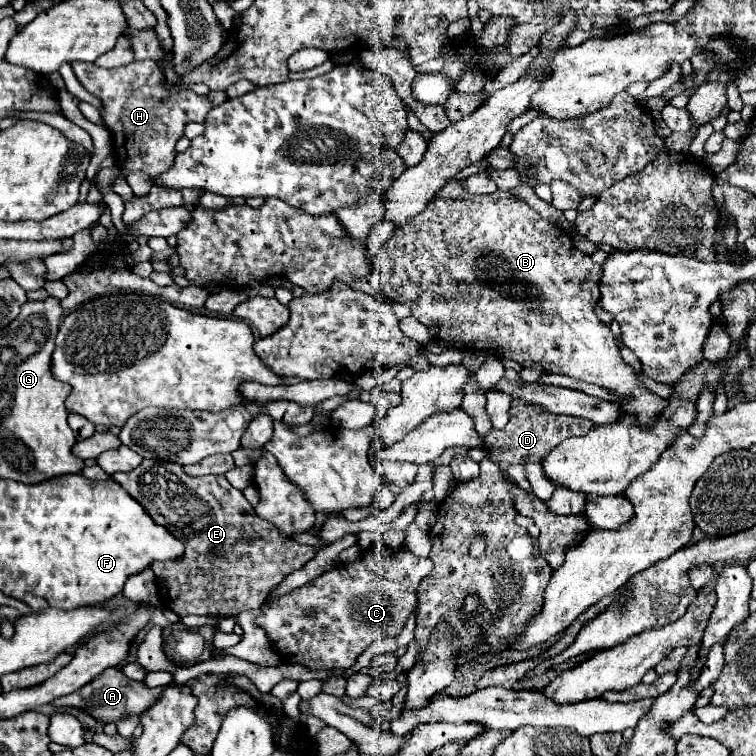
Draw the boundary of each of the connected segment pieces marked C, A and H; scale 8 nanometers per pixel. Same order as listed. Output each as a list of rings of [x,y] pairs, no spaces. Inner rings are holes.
[[[406,545],[400,547],[386,547],[366,553],[360,561],[356,563],[340,563],[332,571],[326,571],[312,583],[294,589],[288,595],[278,597],[266,613],[258,619],[258,623],[266,629],[268,639],[272,645],[276,645],[276,651],[286,659],[286,663],[298,663],[304,665],[312,671],[320,669],[332,669],[332,667],[352,667],[356,663],[356,657],[374,641],[382,637],[396,637],[402,627],[406,617],[414,611],[416,607],[416,591],[420,581],[432,571],[432,561],[424,557],[416,557],[414,553],[408,551]],[[304,609],[320,609],[320,617],[300,617]]]
[[[106,669],[104,673],[100,673],[100,677],[92,679],[88,685],[80,687],[78,691],[74,691],[62,699],[56,699],[56,705],[80,707],[80,709],[86,709],[92,717],[96,717],[102,723],[116,723],[130,713],[140,715],[144,709],[148,709],[148,705],[152,705],[152,701],[156,701],[156,693],[160,693],[160,687],[148,689],[144,683],[124,677],[120,669]]]
[[[134,61],[118,69],[102,69],[94,63],[72,63],[80,85],[102,101],[102,125],[110,131],[114,147],[114,163],[102,167],[96,175],[96,189],[112,191],[114,179],[132,171],[144,171],[152,179],[174,165],[174,145],[184,135],[184,127],[192,121],[204,123],[214,107],[208,95],[198,95],[190,89],[170,93],[164,85],[164,75],[154,61]]]

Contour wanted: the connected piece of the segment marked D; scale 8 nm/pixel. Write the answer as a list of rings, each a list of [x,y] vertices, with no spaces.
[[[512,401],[508,425],[502,431],[492,431],[492,437],[486,437],[484,445],[488,449],[488,457],[496,463],[502,463],[504,467],[520,461],[534,463],[534,461],[542,461],[556,445],[560,445],[560,441],[574,435],[586,435],[592,425],[594,423],[588,419],[556,415],[544,409],[536,409],[532,405],[524,405],[524,401]]]

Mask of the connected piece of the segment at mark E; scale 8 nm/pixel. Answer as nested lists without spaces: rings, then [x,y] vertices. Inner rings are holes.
[[[144,459],[136,469],[128,473],[114,473],[114,481],[118,481],[124,491],[134,497],[146,513],[162,525],[170,535],[184,543],[184,555],[172,561],[152,561],[152,571],[158,579],[158,595],[162,603],[174,611],[176,615],[216,615],[216,617],[236,617],[242,611],[258,609],[266,595],[294,569],[300,569],[306,561],[310,561],[318,547],[302,545],[290,537],[284,537],[270,521],[256,517],[254,507],[246,501],[240,489],[232,487],[224,475],[204,475],[190,477],[182,465],[170,461],[154,461]],[[178,569],[184,571],[184,579],[178,575]]]

